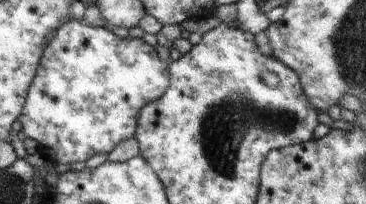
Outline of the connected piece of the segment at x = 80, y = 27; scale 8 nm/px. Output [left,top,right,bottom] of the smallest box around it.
[19,20,168,168]

